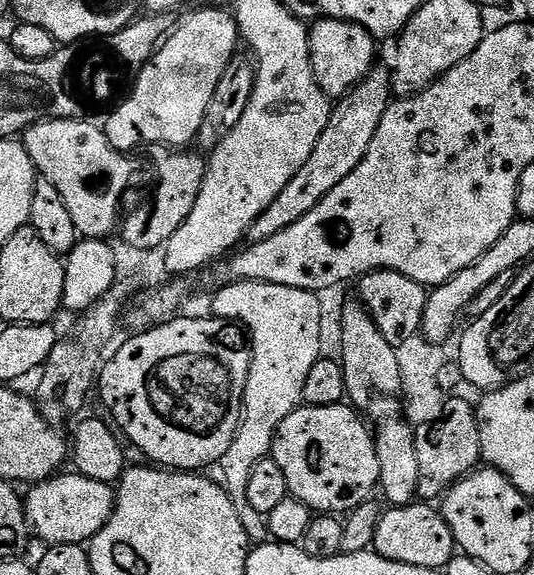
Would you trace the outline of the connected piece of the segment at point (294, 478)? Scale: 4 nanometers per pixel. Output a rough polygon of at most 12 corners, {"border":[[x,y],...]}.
{"border":[[348,404],[287,415],[273,461],[317,515],[379,485],[374,434]]}

